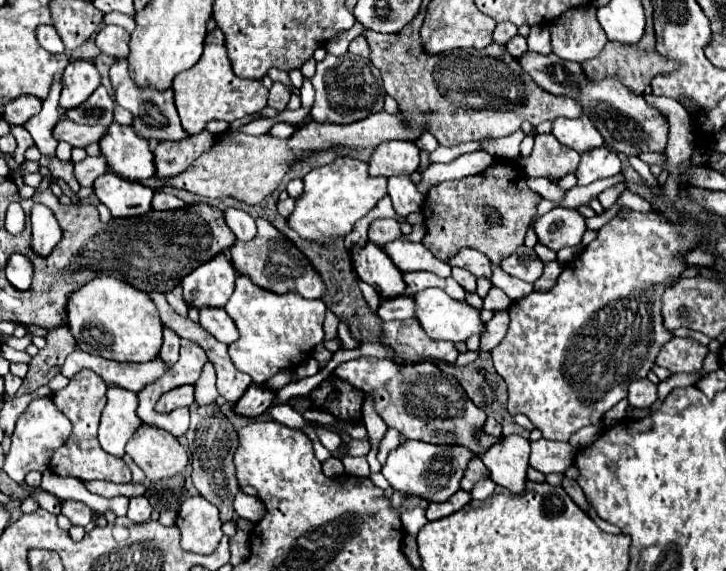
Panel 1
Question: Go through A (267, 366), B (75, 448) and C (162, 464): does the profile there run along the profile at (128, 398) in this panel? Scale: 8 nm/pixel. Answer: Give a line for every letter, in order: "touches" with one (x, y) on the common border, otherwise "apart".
A: apart
B: touches (98, 428)
C: touches (130, 438)

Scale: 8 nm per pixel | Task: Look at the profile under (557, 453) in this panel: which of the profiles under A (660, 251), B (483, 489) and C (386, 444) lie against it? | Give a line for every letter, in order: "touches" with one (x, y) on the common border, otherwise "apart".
A: touches (555, 440)
B: apart
C: apart

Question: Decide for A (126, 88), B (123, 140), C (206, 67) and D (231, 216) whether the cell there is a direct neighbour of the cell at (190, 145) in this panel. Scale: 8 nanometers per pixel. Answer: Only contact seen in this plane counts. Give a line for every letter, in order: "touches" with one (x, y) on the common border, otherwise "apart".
A: touches (171, 140)
B: touches (153, 160)
C: touches (197, 133)
D: apart

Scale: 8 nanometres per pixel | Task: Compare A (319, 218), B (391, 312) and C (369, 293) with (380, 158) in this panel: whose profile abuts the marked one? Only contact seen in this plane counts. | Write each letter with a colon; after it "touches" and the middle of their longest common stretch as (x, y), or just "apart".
A: touches (373, 175)
B: apart
C: apart

